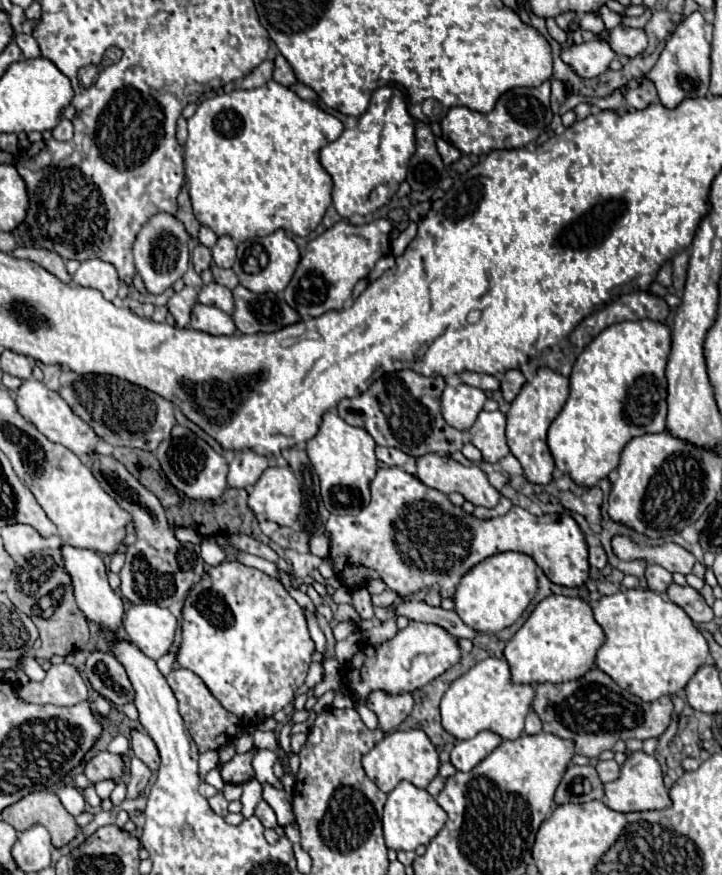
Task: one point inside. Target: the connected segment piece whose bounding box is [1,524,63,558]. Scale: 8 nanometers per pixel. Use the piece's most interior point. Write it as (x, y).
(18, 539)

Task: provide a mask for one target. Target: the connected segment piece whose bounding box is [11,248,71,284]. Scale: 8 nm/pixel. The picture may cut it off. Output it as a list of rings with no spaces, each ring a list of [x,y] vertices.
[[[17,248],[11,252],[15,258],[21,258],[21,260],[31,260],[39,266],[43,266],[47,272],[51,272],[53,276],[57,276],[61,282],[65,284],[71,284],[71,276],[67,274],[67,268],[65,268],[65,262],[59,254],[51,252],[51,250],[39,250],[39,248]]]

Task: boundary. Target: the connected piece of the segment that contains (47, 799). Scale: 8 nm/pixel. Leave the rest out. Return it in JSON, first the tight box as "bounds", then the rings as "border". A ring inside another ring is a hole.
{"bounds":[1,790,79,848],"border":[[[49,790],[27,794],[19,802],[7,806],[1,812],[1,818],[15,830],[25,830],[33,824],[45,826],[57,848],[69,844],[79,830],[75,818],[63,808],[59,796]]]}

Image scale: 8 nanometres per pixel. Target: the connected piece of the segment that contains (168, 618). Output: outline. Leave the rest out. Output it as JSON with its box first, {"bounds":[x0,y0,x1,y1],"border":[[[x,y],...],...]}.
{"bounds":[123,604,177,660],"border":[[[158,604],[131,606],[125,612],[123,628],[129,640],[149,658],[159,660],[173,644],[177,618]]]}

